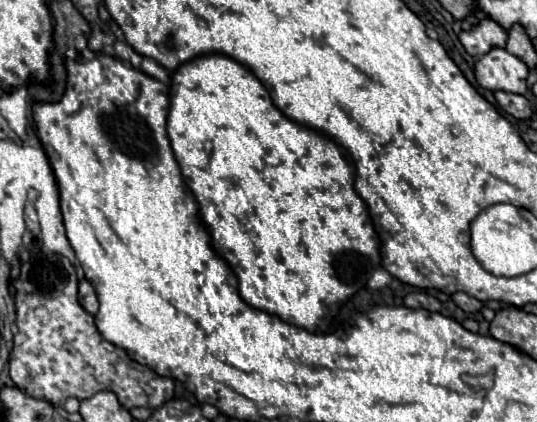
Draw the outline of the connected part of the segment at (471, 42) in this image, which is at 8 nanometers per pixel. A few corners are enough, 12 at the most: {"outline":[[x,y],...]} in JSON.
{"outline":[[489,17],[461,32],[471,56],[503,48],[508,34]]}

